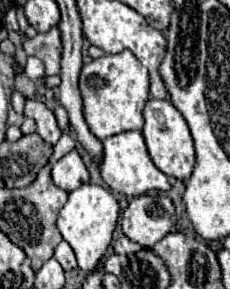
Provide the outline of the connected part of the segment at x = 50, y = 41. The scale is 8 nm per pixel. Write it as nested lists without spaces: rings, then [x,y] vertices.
[[[56,26],[46,34],[38,34],[36,38],[22,38],[22,48],[28,56],[36,56],[44,62],[46,76],[60,74],[62,42],[60,42],[60,32]]]

